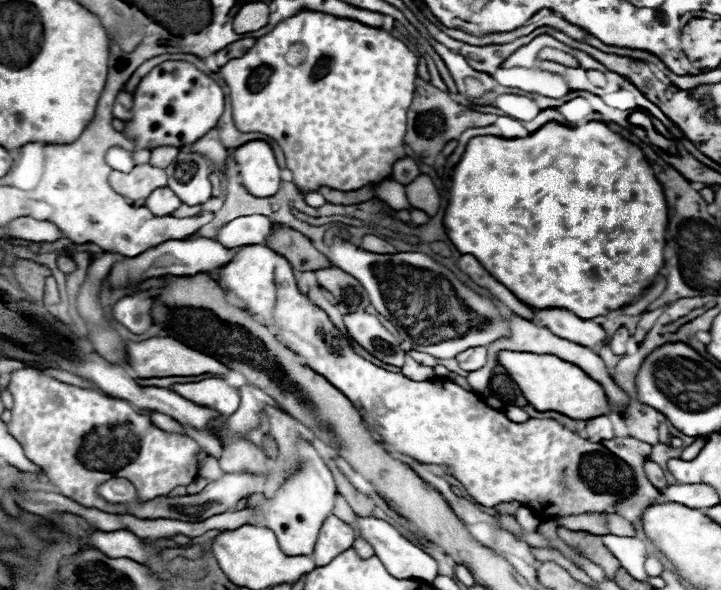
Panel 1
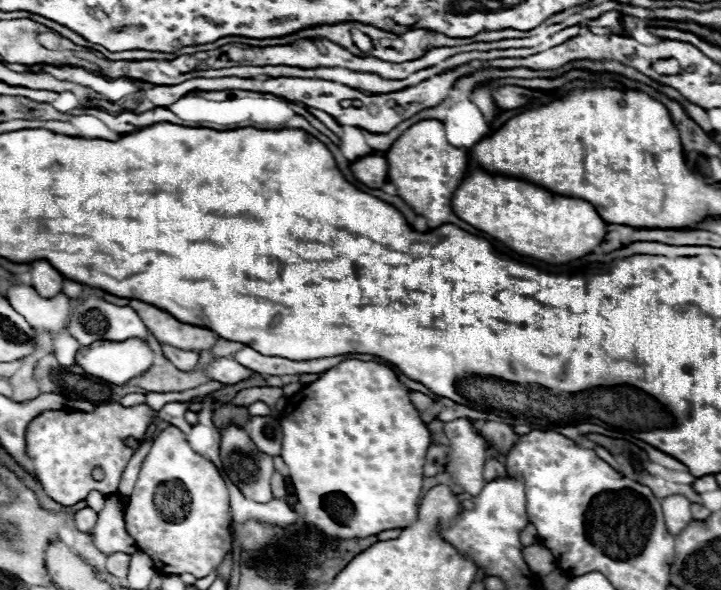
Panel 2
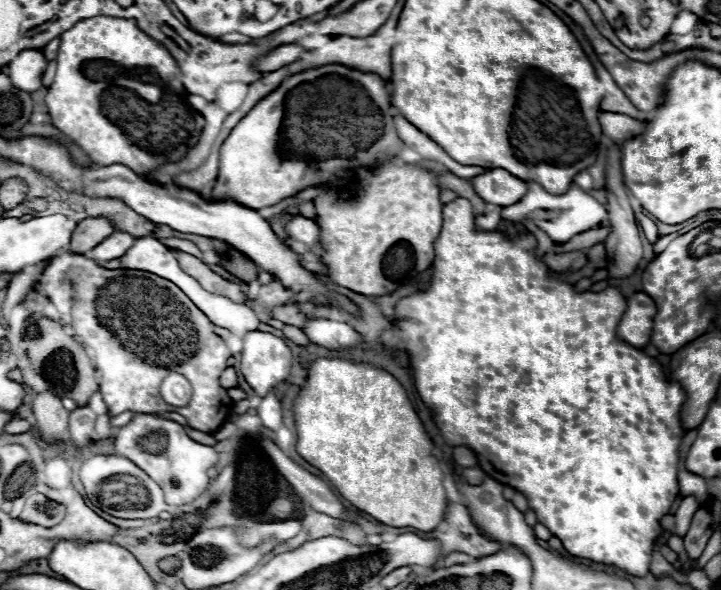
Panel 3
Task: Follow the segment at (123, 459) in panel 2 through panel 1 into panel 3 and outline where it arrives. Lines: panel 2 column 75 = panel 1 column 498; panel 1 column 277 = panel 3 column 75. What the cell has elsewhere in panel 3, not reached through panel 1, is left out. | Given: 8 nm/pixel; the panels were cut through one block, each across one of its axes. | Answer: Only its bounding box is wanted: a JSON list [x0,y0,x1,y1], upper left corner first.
[40,252,232,434]

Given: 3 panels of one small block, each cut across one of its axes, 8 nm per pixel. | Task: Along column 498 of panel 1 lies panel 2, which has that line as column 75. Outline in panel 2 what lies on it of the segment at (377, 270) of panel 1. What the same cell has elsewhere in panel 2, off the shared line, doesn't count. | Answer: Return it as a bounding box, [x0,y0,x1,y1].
[68,298,148,346]

